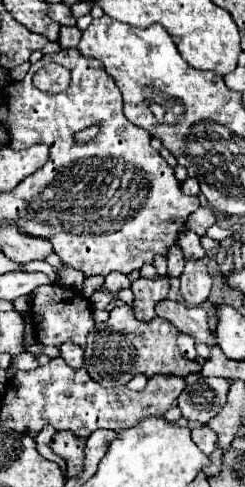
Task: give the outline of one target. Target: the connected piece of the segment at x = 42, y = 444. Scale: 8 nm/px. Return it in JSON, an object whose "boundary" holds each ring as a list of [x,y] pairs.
{"boundary":[[[46,426],[34,440],[36,440],[36,450],[44,456],[44,458],[48,458],[48,460],[52,460],[52,462],[56,462],[60,468],[64,468],[66,466],[66,462],[64,460],[60,460],[52,450],[50,450],[50,440],[52,440],[52,436],[56,434],[56,430],[52,428],[52,426]]]}

